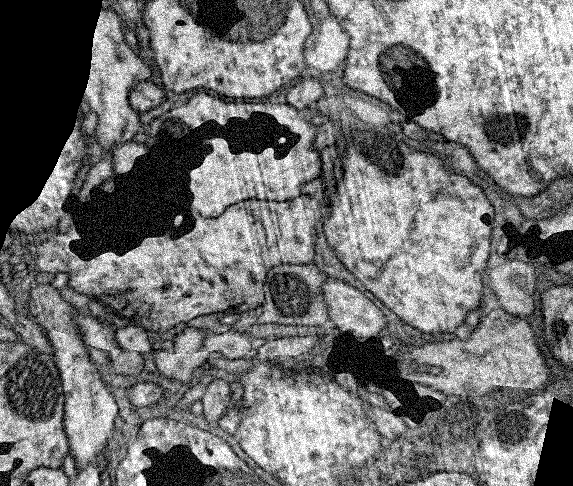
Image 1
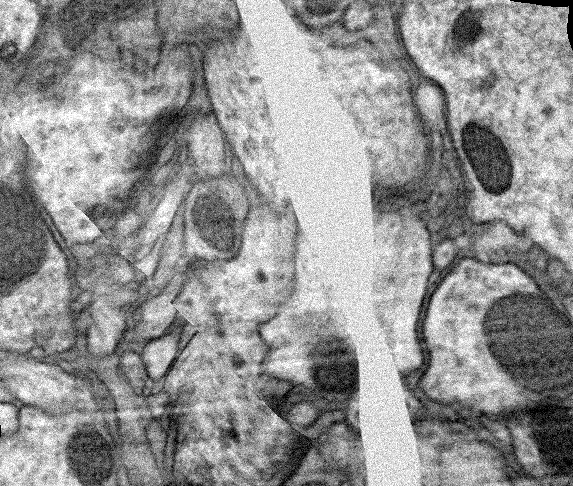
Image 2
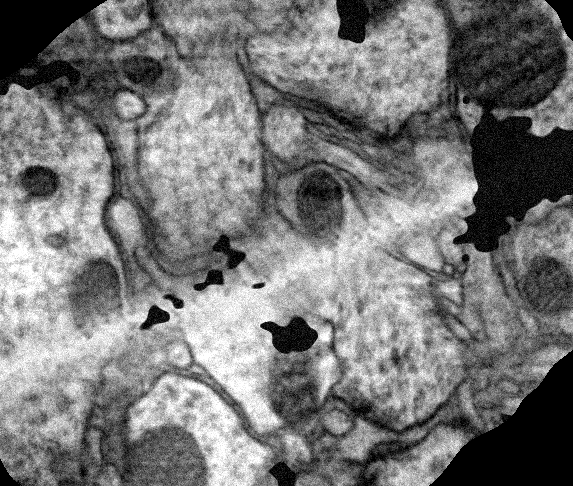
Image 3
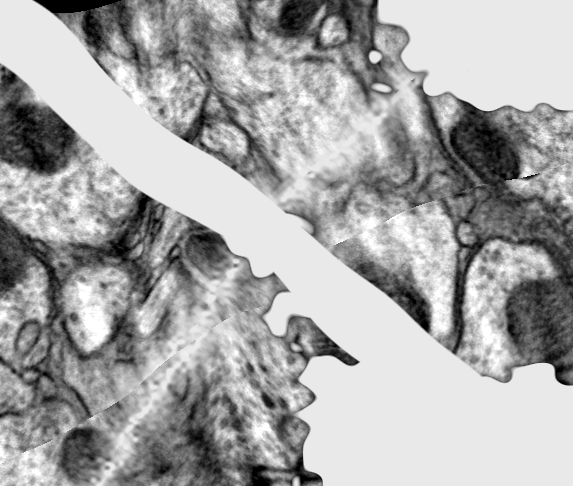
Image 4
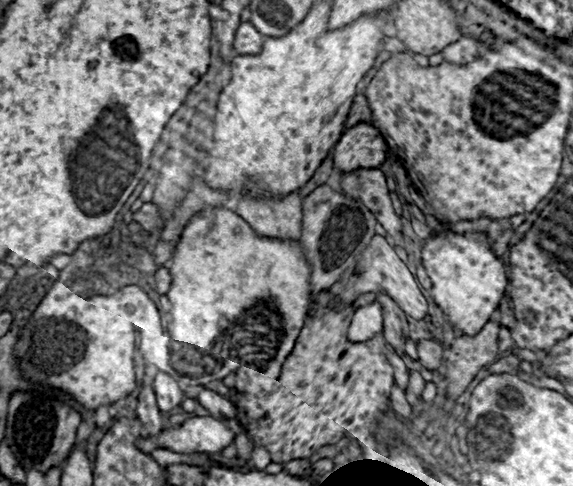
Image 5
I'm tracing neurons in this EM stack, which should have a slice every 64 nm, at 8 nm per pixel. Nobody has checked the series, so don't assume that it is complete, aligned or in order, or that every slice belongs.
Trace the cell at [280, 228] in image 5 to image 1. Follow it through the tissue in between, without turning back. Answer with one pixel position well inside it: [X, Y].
[154, 263]

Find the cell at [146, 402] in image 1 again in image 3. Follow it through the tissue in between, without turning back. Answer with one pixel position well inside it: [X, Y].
[445, 168]

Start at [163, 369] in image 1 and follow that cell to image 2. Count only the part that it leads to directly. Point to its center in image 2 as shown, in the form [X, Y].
[159, 312]

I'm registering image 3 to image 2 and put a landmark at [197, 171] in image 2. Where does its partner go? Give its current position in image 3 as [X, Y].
[312, 152]

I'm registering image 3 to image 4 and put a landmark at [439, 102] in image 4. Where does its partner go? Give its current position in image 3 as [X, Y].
[96, 229]

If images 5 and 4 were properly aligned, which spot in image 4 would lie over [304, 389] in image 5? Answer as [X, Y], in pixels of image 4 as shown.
[291, 382]

